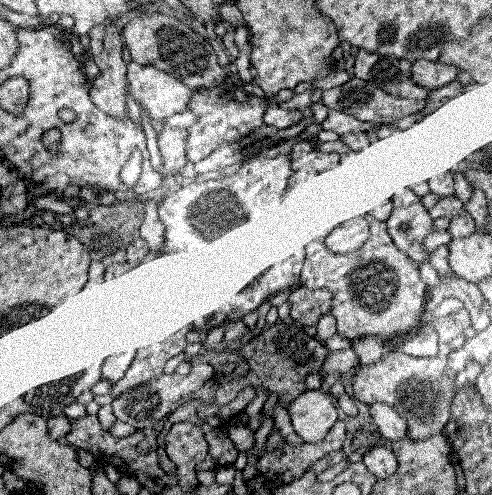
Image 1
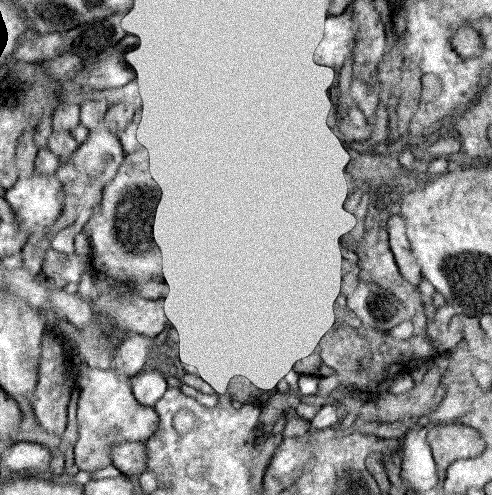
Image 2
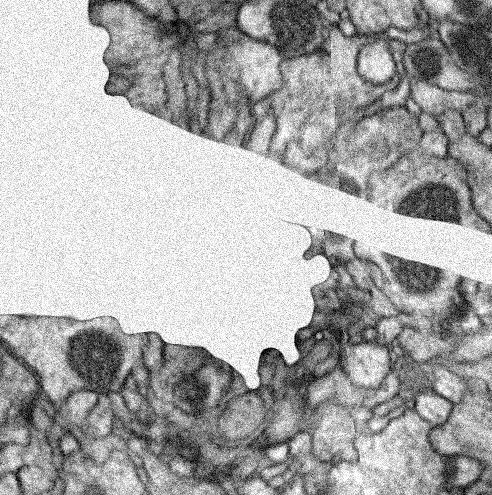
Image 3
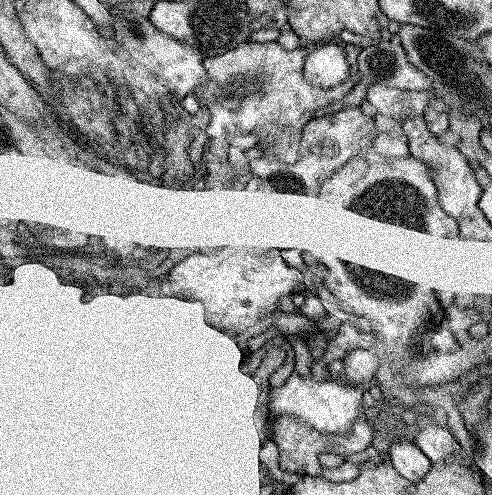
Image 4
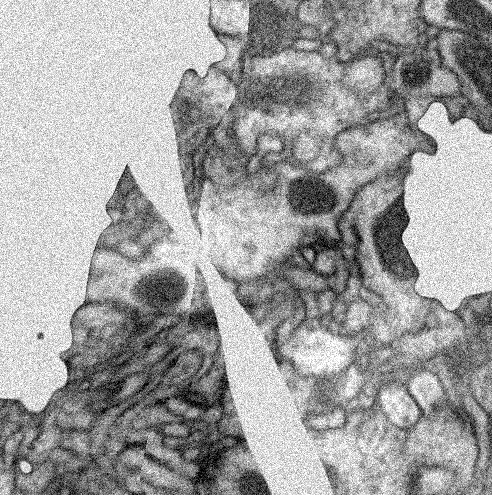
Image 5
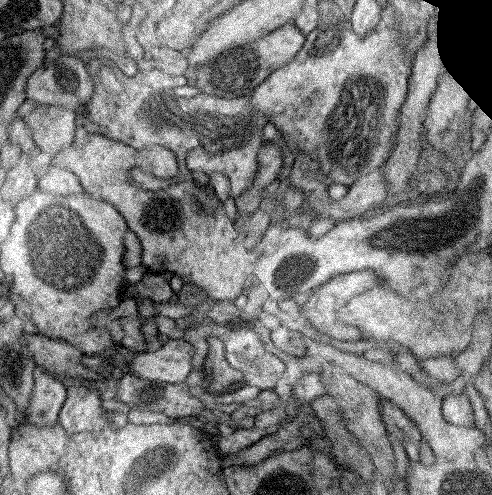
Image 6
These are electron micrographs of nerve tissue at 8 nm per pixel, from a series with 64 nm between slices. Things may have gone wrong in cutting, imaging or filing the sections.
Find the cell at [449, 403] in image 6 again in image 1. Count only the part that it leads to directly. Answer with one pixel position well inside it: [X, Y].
[58, 426]

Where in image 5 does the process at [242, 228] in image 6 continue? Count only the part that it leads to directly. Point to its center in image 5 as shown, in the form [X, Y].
[223, 172]

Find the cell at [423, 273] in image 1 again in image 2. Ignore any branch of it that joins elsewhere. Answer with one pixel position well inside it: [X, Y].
[64, 241]

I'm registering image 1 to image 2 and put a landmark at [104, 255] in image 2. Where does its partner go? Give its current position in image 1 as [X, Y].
[410, 318]

